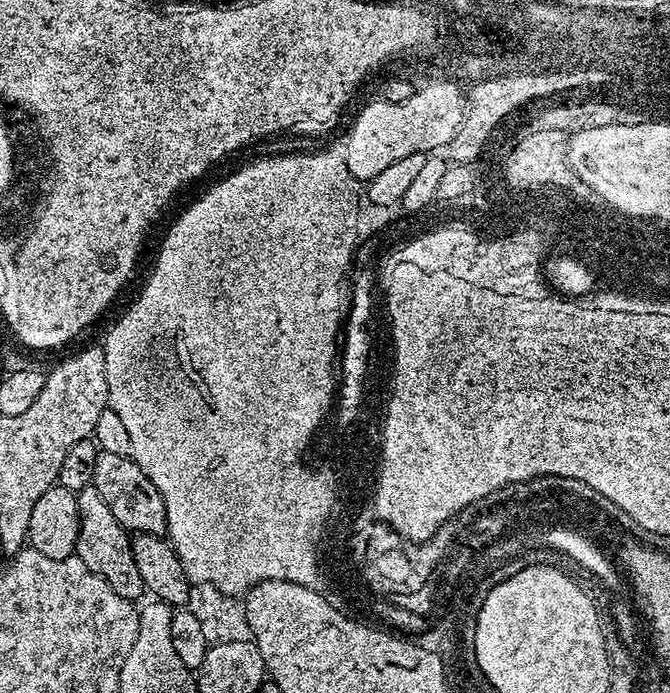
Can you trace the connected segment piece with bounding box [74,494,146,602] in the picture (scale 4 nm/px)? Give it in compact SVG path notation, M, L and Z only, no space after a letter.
M95 494L77 495L78 514L80 515L80 529L74 555L82 562L86 562L86 570L98 574L114 594L122 594L122 598L133 602L139 601L140 595L145 595L146 589L142 582L142 574L138 574L138 565L134 562L132 542L127 528L121 526L118 518L102 502L102 498Z

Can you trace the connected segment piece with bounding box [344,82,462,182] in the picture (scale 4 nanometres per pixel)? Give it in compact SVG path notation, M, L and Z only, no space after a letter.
M431 82L424 90L418 90L418 94L407 98L406 102L376 104L368 100L364 106L357 114L344 144L350 174L354 174L358 182L372 180L382 174L386 166L394 166L394 162L409 154L432 154L432 144L448 140L456 124L460 124L462 94L455 94L446 84L436 86Z

